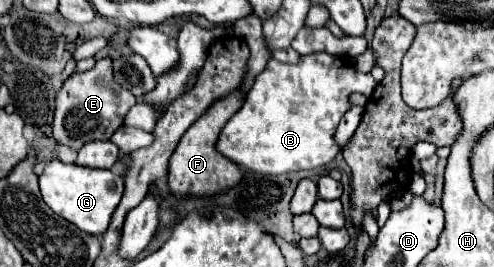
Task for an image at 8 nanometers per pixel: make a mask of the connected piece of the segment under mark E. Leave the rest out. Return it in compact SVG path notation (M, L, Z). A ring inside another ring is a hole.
M101 58L87 72L73 72L63 88L55 96L55 120L53 120L53 138L59 144L65 144L73 150L81 150L87 142L109 140L115 130L123 124L123 116L137 102L127 88L115 84L113 78L113 60Z

